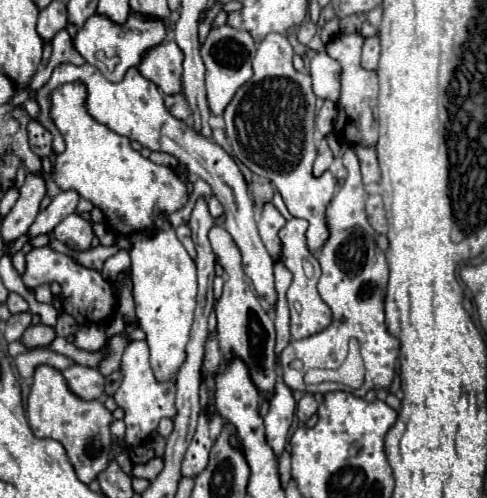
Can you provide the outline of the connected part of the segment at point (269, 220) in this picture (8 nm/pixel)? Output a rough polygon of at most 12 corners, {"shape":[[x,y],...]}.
{"shape":[[266,202],[258,232],[270,256],[280,260],[278,232],[286,218]]}

